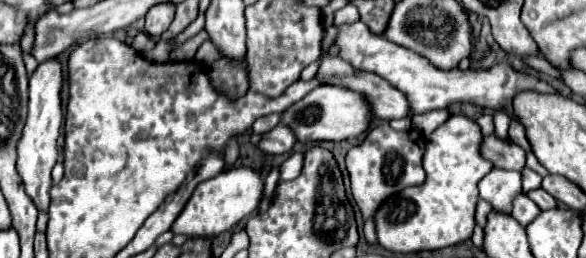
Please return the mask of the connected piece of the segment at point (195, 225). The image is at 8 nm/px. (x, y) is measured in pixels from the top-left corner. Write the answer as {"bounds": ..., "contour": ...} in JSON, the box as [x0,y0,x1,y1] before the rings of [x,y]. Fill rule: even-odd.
{"bounds":[170,166,264,238],"contour":[[[244,166],[226,168],[218,176],[204,180],[196,186],[188,204],[184,206],[184,210],[180,212],[180,216],[176,218],[176,222],[172,224],[170,230],[174,234],[198,236],[198,238],[218,236],[218,234],[234,228],[242,218],[246,218],[260,204],[262,188],[264,188],[264,180],[252,168],[244,168]]]}

